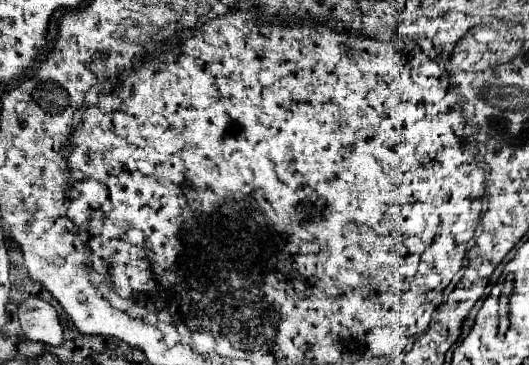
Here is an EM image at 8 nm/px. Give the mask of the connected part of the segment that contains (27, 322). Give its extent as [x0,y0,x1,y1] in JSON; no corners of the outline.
[18,298,62,346]

